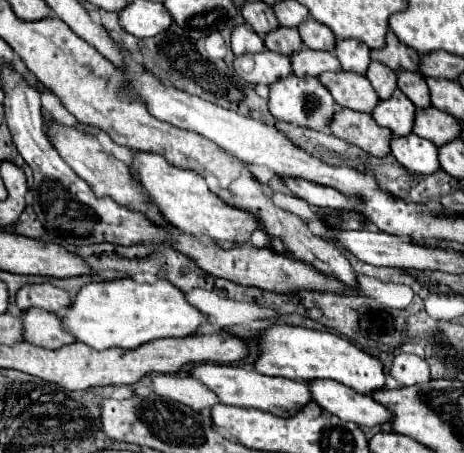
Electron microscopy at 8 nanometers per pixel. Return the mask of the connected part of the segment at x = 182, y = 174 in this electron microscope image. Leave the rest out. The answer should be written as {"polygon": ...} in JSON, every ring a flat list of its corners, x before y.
{"polygon":[[133,153,129,173,149,195,149,201,161,211,163,219,183,233,207,235,221,245,231,245,231,243,247,243,251,239,251,233,261,227,255,215,235,209,225,201,221,201,215,193,211,193,201,175,197,175,195,171,179,169,167,163,161,155]]}

